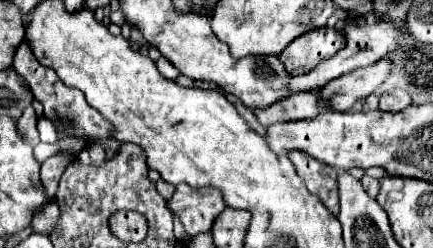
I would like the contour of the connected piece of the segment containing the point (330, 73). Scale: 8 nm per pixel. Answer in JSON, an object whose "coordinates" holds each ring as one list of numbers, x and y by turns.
{"coordinates":[[379,23,379,25,363,25,363,27,345,27,345,35,347,35,347,43,341,51,337,51,331,59,327,61,321,61,321,65,317,65,317,69,305,73,305,75,297,75,297,77,291,77,289,83,287,83,287,89,291,95,295,93,309,93,309,91,317,91,321,89,323,85,327,85,329,81,345,75,345,73,351,73,359,67,365,67,365,65,373,65,377,63,381,57,385,57,389,51,395,49,395,45,399,45,401,41,401,33,395,25,389,25,389,23]]}

